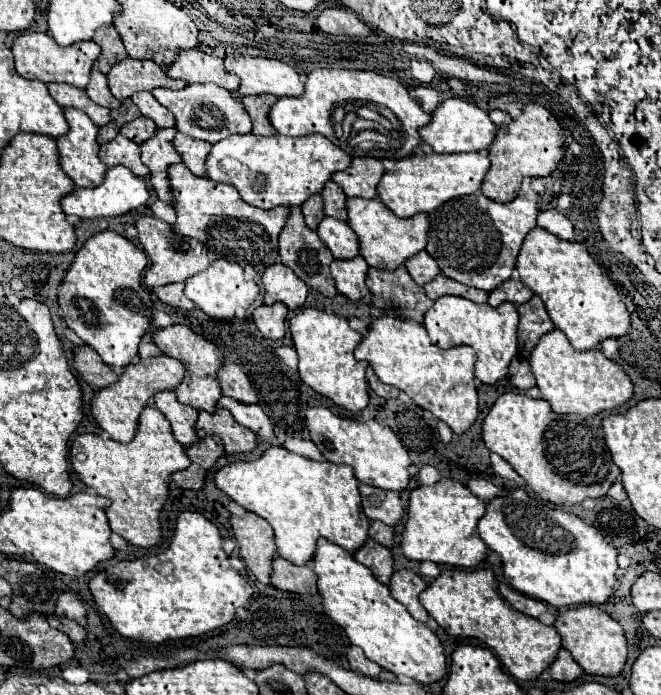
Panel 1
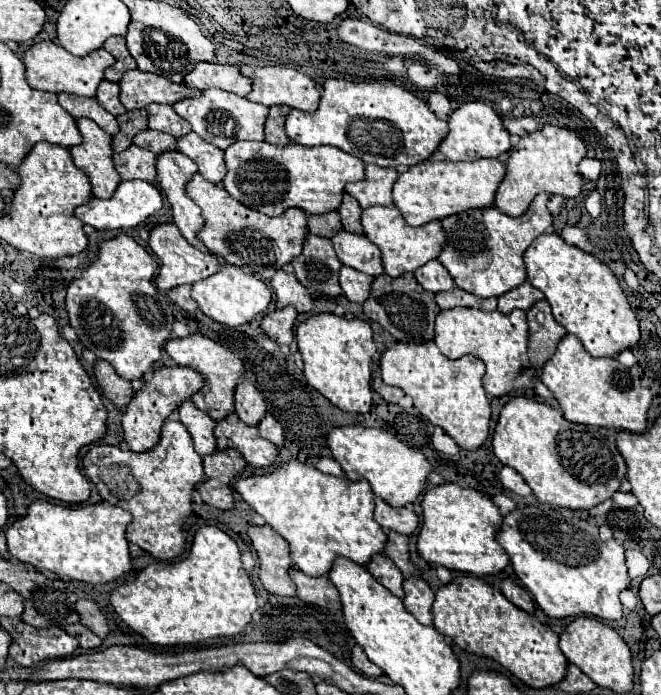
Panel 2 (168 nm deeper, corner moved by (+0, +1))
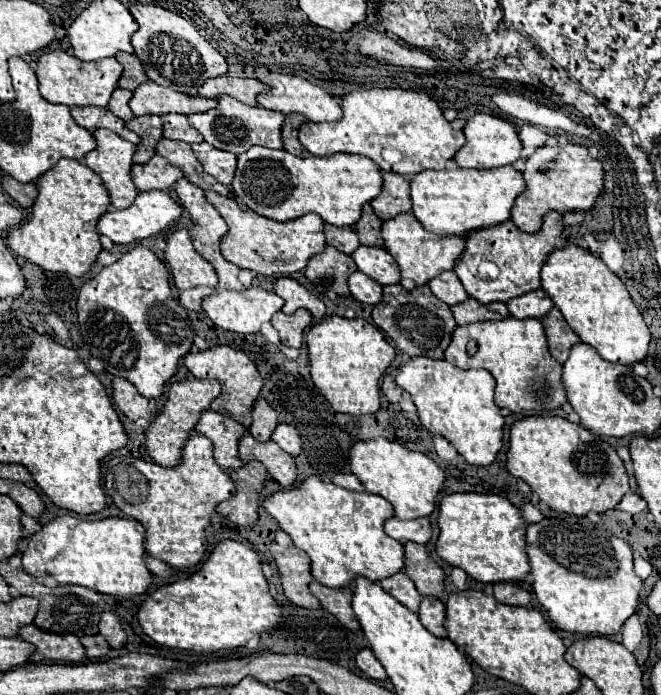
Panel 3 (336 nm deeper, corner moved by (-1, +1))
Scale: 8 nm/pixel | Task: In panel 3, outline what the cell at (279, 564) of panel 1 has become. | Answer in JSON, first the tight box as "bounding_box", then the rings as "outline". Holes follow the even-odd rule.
{"bounding_box":[312,581,360,631],"outline":[[[318,581],[312,583],[312,593],[320,599],[322,607],[332,613],[346,629],[350,631],[360,631],[360,623],[352,611],[352,587],[344,587],[344,589],[330,589],[320,585]]]}

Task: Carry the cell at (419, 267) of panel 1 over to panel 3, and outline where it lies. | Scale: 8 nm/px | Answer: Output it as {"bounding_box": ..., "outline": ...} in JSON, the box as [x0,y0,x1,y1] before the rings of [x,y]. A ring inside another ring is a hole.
{"bounding_box":[428,271,470,305],"outline":[[[446,271],[446,273],[438,275],[436,279],[432,279],[432,283],[428,283],[428,287],[446,305],[458,305],[458,303],[464,303],[470,297],[454,271],[450,271],[450,273]]]}

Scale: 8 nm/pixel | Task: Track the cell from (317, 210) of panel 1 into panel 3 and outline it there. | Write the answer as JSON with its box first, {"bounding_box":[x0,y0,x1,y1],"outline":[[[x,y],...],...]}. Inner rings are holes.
{"bounding_box":[324,223,360,255],"outline":[[[326,223],[324,227],[324,235],[328,239],[328,245],[340,249],[342,253],[350,255],[354,253],[358,247],[360,247],[360,241],[358,241],[358,235],[352,227],[332,227]]]}

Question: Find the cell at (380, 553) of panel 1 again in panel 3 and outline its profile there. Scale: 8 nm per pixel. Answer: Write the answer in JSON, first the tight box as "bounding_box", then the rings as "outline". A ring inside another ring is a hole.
{"bounding_box":[380,573,422,613],"outline":[[[398,573],[398,575],[392,575],[384,581],[380,581],[382,589],[386,593],[390,593],[396,601],[400,601],[404,607],[408,607],[410,611],[418,613],[418,607],[420,607],[420,601],[422,601],[422,595],[416,591],[414,583],[408,579],[406,573]]]}

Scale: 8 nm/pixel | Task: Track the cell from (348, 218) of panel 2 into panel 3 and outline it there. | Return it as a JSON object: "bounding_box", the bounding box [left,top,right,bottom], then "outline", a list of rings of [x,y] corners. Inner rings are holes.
{"bounding_box":[356,205,384,247],"outline":[[[368,205],[364,207],[364,215],[360,219],[360,225],[356,225],[356,233],[360,235],[360,243],[368,247],[384,247],[384,239],[380,237],[382,219],[374,213],[374,209]]]}

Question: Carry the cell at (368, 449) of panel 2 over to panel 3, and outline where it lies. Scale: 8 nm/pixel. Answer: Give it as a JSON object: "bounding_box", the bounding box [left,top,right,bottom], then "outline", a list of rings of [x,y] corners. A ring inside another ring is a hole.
{"bounding_box":[350,439,444,519],"outline":[[[372,439],[358,441],[350,449],[350,469],[362,481],[368,493],[376,493],[392,503],[396,517],[400,519],[416,519],[428,517],[436,509],[436,497],[444,485],[444,471],[424,453],[408,451],[406,447],[392,443],[388,439]]]}

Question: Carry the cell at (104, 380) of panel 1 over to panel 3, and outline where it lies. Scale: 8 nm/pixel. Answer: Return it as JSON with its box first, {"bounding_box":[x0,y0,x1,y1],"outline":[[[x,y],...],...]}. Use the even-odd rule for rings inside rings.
{"bounding_box":[114,377,152,419],"outline":[[[114,377],[114,403],[118,405],[118,409],[130,419],[152,419],[152,409],[150,409],[150,401],[144,399],[136,387],[132,387],[132,383],[128,383],[126,379]]]}

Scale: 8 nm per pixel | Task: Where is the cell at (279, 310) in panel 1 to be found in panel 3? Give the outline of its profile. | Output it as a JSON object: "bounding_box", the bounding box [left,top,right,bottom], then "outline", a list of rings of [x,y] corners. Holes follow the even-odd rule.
{"bounding_box":[272,309,314,349],"outline":[[[300,309],[292,315],[286,315],[282,311],[278,311],[274,317],[272,317],[272,325],[278,329],[280,333],[280,341],[288,347],[296,347],[300,349],[302,343],[304,343],[304,331],[314,323],[314,317],[306,311],[306,309]]]}

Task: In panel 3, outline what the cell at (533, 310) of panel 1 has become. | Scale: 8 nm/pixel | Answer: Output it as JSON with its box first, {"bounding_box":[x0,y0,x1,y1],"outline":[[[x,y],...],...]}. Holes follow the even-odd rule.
{"bounding_box":[542,307,580,363],"outline":[[[554,307],[544,319],[542,325],[546,329],[546,337],[548,337],[548,345],[550,345],[550,355],[558,361],[564,363],[570,355],[570,349],[580,343],[578,335],[570,329],[570,325],[566,323],[566,319],[562,317],[562,313]]]}

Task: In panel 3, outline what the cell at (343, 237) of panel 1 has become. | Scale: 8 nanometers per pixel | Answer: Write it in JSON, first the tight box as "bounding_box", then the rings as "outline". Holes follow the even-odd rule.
{"bounding_box":[352,245,400,285],"outline":[[[360,245],[354,253],[352,259],[356,267],[372,277],[380,285],[390,285],[390,283],[400,283],[400,269],[394,257],[386,249],[378,247],[364,247]]]}

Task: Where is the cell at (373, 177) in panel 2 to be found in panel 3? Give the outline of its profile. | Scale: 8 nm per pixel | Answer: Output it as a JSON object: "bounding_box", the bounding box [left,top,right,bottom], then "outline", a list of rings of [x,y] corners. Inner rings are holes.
{"bounding_box":[372,171,412,219],"outline":[[[382,171],[382,177],[384,177],[382,195],[378,195],[372,201],[372,207],[378,213],[378,217],[392,219],[400,213],[408,213],[412,209],[410,183],[400,175],[392,175],[392,173],[384,173],[384,171]]]}

